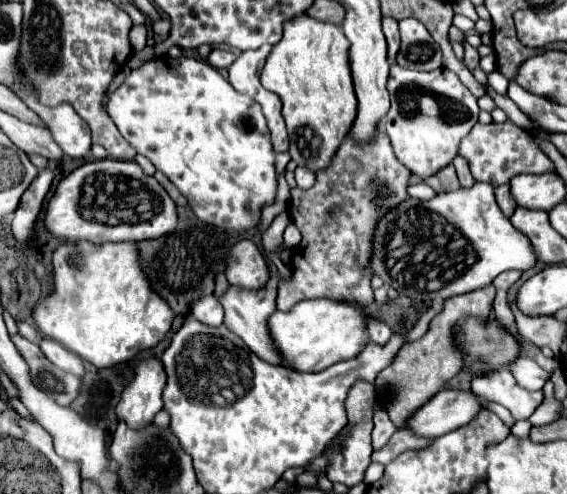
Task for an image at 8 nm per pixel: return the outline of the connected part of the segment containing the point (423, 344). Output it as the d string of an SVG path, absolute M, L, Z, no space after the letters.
M488 285L484 289L446 299L442 311L430 321L430 329L424 335L424 339L418 339L416 343L410 343L408 347L402 347L402 351L396 355L396 359L384 371L380 371L380 375L376 377L378 391L382 393L384 385L392 385L396 389L396 395L386 399L388 401L386 409L388 409L388 415L390 415L392 423L396 425L396 429L404 429L406 421L424 403L428 403L428 399L432 399L440 389L444 389L444 385L456 373L460 373L462 355L460 355L458 347L450 341L450 329L456 325L458 319L462 319L466 315L476 315L480 319L486 319L490 315L490 309L492 309L494 295L496 295L494 285Z

